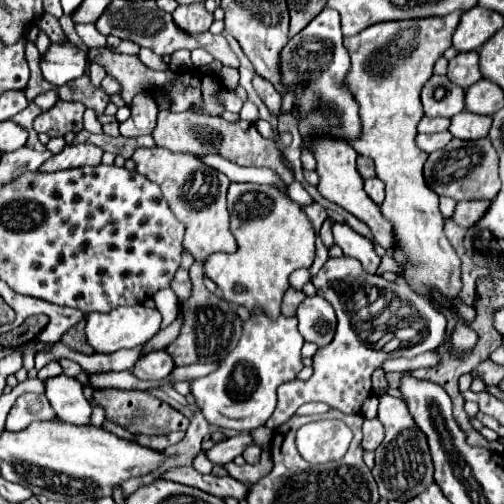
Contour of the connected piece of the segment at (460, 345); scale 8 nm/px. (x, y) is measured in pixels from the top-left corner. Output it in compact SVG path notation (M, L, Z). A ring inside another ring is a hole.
M458 324L456 330L454 330L454 334L452 334L452 346L456 350L460 350L460 352L468 352L476 344L476 340L478 340L476 338L476 332L470 330L464 324Z

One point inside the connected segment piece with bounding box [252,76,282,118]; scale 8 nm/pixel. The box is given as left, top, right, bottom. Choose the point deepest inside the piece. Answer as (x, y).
(264, 89)

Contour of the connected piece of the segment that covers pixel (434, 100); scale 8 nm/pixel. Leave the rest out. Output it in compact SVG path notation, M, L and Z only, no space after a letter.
M434 74L422 88L422 104L426 116L452 118L464 110L464 88L452 84L448 76Z

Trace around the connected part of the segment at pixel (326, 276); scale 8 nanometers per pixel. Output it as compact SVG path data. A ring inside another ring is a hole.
M328 258L328 262L320 268L320 272L312 278L318 294L326 298L336 316L338 328L334 340L316 350L312 356L312 376L310 380L292 380L278 388L278 406L266 428L276 430L284 424L294 412L306 402L326 402L328 406L344 412L344 414L360 414L360 408L366 398L372 394L370 376L376 368L382 368L382 362L388 358L414 358L422 352L436 350L444 340L446 318L444 314L428 300L428 296L420 296L412 292L408 284L388 282L382 276L364 272L362 264L354 258ZM412 328L416 336L408 342L400 342L394 352L384 352L384 346L396 336L398 330Z

